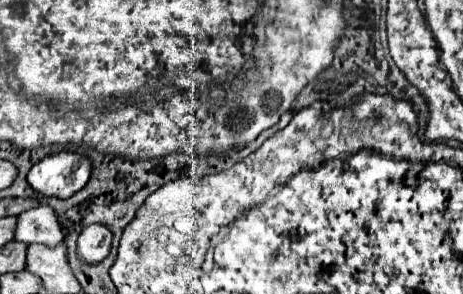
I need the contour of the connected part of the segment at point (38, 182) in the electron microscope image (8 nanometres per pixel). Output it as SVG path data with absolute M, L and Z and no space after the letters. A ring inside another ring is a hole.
M59 152L37 162L29 170L27 182L35 192L43 196L71 198L87 184L89 174L91 174L91 164L85 156Z

